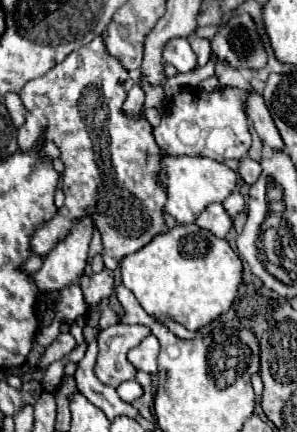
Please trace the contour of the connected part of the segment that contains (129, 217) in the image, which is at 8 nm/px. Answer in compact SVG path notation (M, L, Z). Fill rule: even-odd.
M96 36L90 44L74 50L64 62L56 64L52 70L48 70L44 76L28 82L22 92L22 104L28 110L26 122L20 126L18 132L18 146L22 150L30 150L38 136L44 132L44 138L54 140L60 148L62 162L66 166L64 170L64 206L58 208L56 216L48 222L42 222L32 238L30 246L32 252L38 256L46 256L58 238L70 230L70 222L74 218L82 218L82 214L90 214L94 218L94 226L102 234L104 242L104 266L110 270L116 270L120 260L154 238L154 234L162 234L166 230L164 226L164 214L162 214L162 202L166 202L166 194L162 194L162 188L158 186L158 166L162 160L162 152L158 150L158 144L154 142L154 136L150 134L150 124L142 120L140 116L124 116L122 114L122 102L128 94L128 90L134 86L134 80L130 78L128 70L120 64L118 58L108 54L104 42L100 36Z

